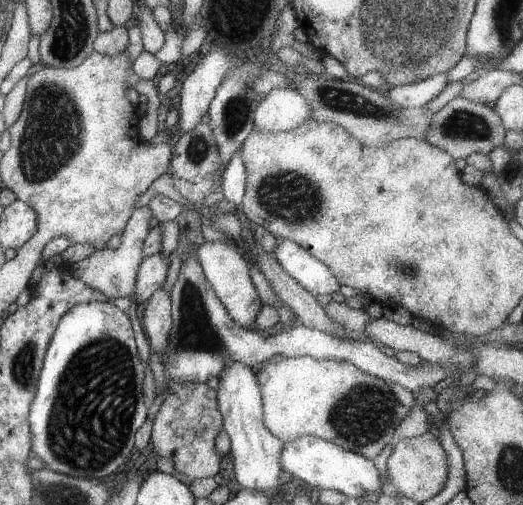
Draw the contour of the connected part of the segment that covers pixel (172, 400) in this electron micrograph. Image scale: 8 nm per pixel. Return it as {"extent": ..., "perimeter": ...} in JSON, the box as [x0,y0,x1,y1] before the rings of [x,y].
{"extent":[150,382,222,480],"perimeter":[[[173,382],[169,396],[153,409],[153,424],[150,446],[154,456],[168,458],[174,471],[191,480],[215,476],[220,470],[221,459],[215,452],[214,440],[222,426],[216,392],[204,382]]]}

